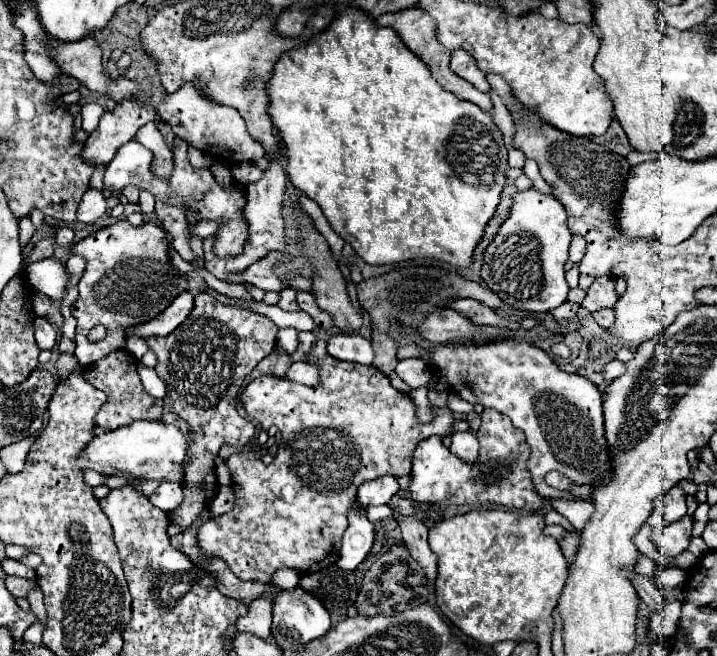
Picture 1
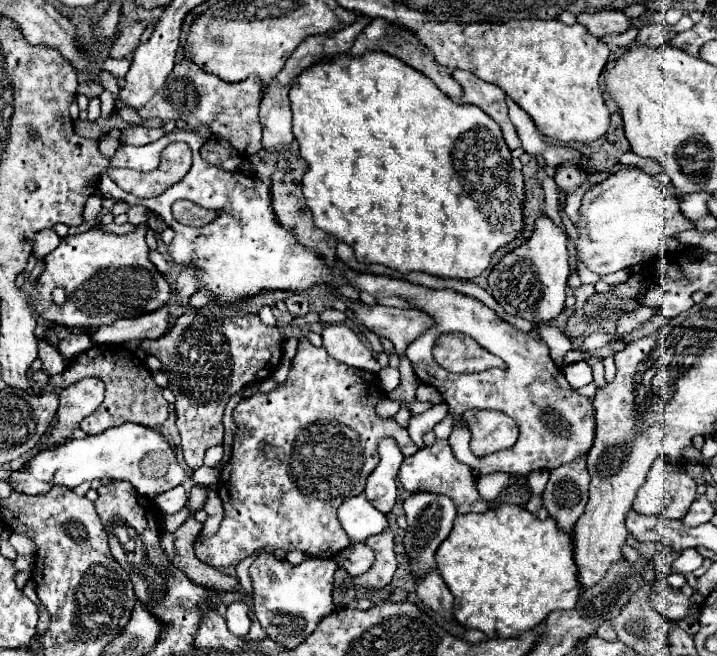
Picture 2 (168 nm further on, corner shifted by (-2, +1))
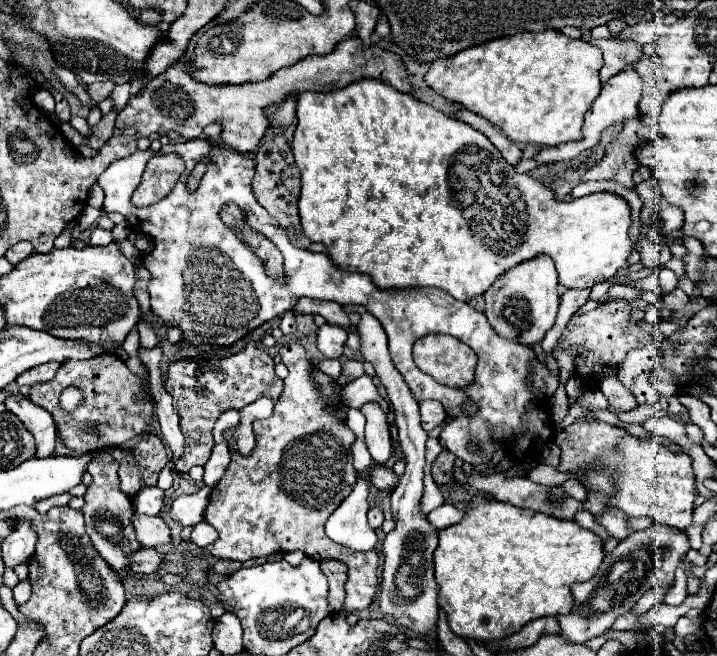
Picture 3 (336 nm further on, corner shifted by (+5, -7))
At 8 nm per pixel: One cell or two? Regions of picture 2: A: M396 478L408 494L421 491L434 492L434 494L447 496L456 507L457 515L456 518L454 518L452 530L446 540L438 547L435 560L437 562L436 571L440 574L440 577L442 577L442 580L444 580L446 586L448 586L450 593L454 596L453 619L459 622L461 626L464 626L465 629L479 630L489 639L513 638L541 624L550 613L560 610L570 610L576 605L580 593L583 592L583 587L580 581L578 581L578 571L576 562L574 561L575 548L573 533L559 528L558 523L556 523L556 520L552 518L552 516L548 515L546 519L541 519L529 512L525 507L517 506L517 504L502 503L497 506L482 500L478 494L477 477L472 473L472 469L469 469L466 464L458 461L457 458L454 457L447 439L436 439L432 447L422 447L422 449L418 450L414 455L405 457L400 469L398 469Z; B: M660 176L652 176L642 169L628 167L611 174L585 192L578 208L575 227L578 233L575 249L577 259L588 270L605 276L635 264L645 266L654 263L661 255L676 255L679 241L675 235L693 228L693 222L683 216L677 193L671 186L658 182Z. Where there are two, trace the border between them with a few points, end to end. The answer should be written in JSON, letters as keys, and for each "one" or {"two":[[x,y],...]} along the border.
{"A":{"two":[[492,505],[481,512],[457,514]]},"B":"one"}

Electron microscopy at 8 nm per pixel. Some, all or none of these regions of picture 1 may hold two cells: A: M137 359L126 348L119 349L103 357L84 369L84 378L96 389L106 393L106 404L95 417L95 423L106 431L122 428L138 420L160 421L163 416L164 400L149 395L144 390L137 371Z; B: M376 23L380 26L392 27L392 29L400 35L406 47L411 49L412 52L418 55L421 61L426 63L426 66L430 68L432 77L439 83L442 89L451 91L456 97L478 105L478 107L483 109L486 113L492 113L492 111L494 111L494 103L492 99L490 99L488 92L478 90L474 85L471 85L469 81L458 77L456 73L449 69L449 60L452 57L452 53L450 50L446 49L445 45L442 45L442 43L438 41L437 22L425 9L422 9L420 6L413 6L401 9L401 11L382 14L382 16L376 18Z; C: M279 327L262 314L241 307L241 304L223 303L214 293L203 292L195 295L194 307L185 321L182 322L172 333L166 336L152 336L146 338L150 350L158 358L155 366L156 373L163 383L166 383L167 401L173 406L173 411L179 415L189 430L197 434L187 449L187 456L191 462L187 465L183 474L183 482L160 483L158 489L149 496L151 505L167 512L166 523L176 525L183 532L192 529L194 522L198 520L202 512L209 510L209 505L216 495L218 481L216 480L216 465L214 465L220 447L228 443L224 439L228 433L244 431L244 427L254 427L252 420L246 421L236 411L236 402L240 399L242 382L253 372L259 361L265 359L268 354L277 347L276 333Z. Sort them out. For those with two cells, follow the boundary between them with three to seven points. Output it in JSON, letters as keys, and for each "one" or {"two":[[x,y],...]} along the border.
{"A":"one","B":"one","C":{"two":[[181,482],[183,497],[181,503],[175,508],[166,511]]}}

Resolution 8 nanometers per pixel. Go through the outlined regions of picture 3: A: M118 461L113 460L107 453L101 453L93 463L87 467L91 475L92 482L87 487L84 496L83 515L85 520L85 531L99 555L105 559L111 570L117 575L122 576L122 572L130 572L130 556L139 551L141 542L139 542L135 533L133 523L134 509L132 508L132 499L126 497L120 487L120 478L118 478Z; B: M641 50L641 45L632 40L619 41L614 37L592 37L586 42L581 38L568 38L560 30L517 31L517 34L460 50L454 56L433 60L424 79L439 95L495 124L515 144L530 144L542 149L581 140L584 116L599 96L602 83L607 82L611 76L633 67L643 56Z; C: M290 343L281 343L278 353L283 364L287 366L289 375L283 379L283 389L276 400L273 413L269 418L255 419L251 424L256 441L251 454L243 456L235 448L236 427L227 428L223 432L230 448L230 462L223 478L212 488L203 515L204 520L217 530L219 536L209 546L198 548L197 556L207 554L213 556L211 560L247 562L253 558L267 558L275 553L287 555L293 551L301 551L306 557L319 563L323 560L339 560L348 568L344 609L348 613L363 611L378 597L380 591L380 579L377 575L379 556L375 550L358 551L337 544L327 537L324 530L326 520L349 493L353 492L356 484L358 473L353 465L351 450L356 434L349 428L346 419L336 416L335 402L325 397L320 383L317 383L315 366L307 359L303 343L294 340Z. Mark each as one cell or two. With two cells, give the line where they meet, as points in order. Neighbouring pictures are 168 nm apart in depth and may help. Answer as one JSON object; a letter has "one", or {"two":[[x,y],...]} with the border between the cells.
{"A":"one","B":{"two":[[588,43],[594,45],[601,53],[603,61],[599,70],[599,81],[601,83]]},"C":"one"}

